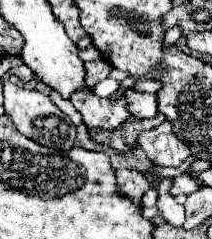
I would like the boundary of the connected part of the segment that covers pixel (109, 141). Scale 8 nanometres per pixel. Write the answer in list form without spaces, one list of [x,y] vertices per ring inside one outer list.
[[[158,113],[156,117],[152,119],[134,119],[134,117],[128,117],[126,123],[122,127],[116,127],[116,131],[98,131],[98,129],[90,129],[88,131],[88,137],[102,145],[102,147],[108,147],[108,149],[114,149],[120,157],[128,155],[136,143],[138,143],[138,137],[148,131],[148,129],[154,129],[158,127],[160,123],[164,123],[166,117],[162,113]]]

